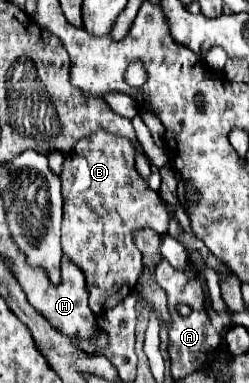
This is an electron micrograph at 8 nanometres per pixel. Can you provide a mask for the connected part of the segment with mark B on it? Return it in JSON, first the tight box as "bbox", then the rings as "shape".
{"bbox":[61,133,169,315],"shape":[[[93,133],[91,137],[79,139],[73,151],[65,155],[65,163],[61,167],[61,183],[63,183],[63,227],[61,227],[61,245],[63,253],[81,267],[87,281],[89,305],[95,315],[115,307],[123,301],[135,287],[141,273],[141,253],[135,245],[135,229],[155,229],[157,233],[167,233],[169,229],[169,213],[161,201],[161,197],[147,187],[141,175],[135,171],[135,147],[125,137],[115,137],[111,133]]]}

